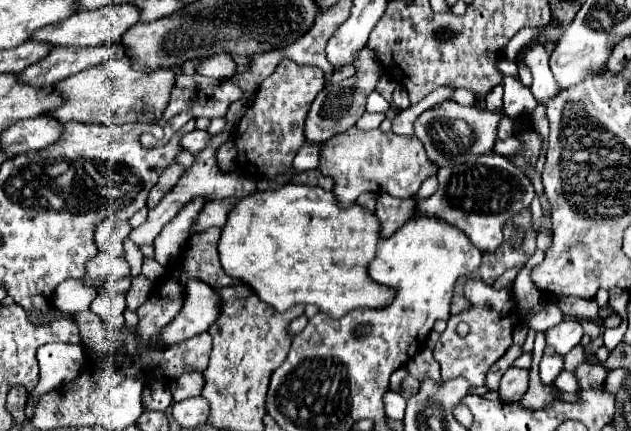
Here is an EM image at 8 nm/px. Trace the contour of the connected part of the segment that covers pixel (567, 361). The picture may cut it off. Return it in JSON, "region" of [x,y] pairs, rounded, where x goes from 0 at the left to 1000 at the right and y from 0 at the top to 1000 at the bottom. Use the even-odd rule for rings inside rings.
{"region":[[[913,800],[903,819],[894,824],[894,856],[897,856],[897,861],[910,861],[913,847],[919,847],[922,833],[926,833],[926,828],[922,828],[922,814],[919,814],[919,800]]]}

